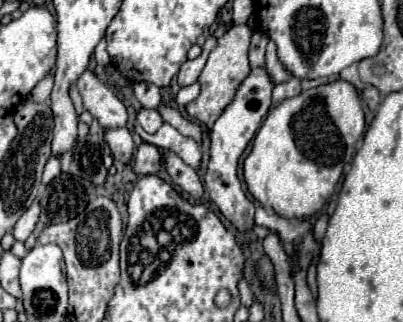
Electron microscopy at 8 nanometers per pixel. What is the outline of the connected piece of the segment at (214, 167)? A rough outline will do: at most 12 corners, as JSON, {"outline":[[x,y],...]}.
{"outline":[[252,35],[250,73],[212,125],[204,185],[238,229],[254,225],[238,159],[272,103],[268,37]]}

